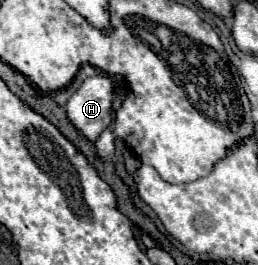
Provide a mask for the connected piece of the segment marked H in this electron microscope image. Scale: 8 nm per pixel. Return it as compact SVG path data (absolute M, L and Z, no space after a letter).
M96 74L92 78L86 78L82 82L82 86L66 102L66 116L68 116L68 120L72 120L74 128L82 136L96 142L100 132L104 128L108 128L112 122L112 78L106 74Z

